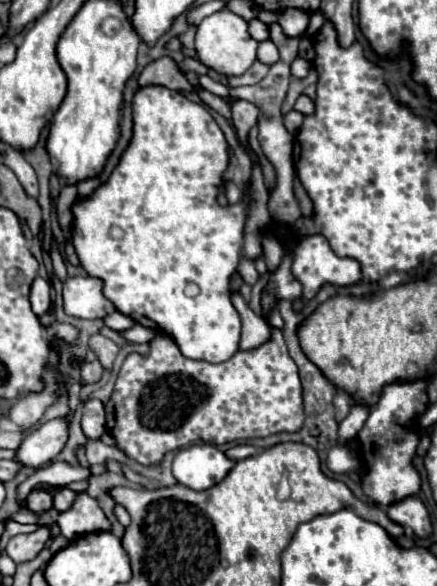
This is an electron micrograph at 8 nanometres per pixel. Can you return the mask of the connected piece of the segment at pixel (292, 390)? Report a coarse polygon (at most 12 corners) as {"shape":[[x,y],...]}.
{"shape":[[281,330],[227,362],[161,332],[105,404],[143,466],[305,422]]}

